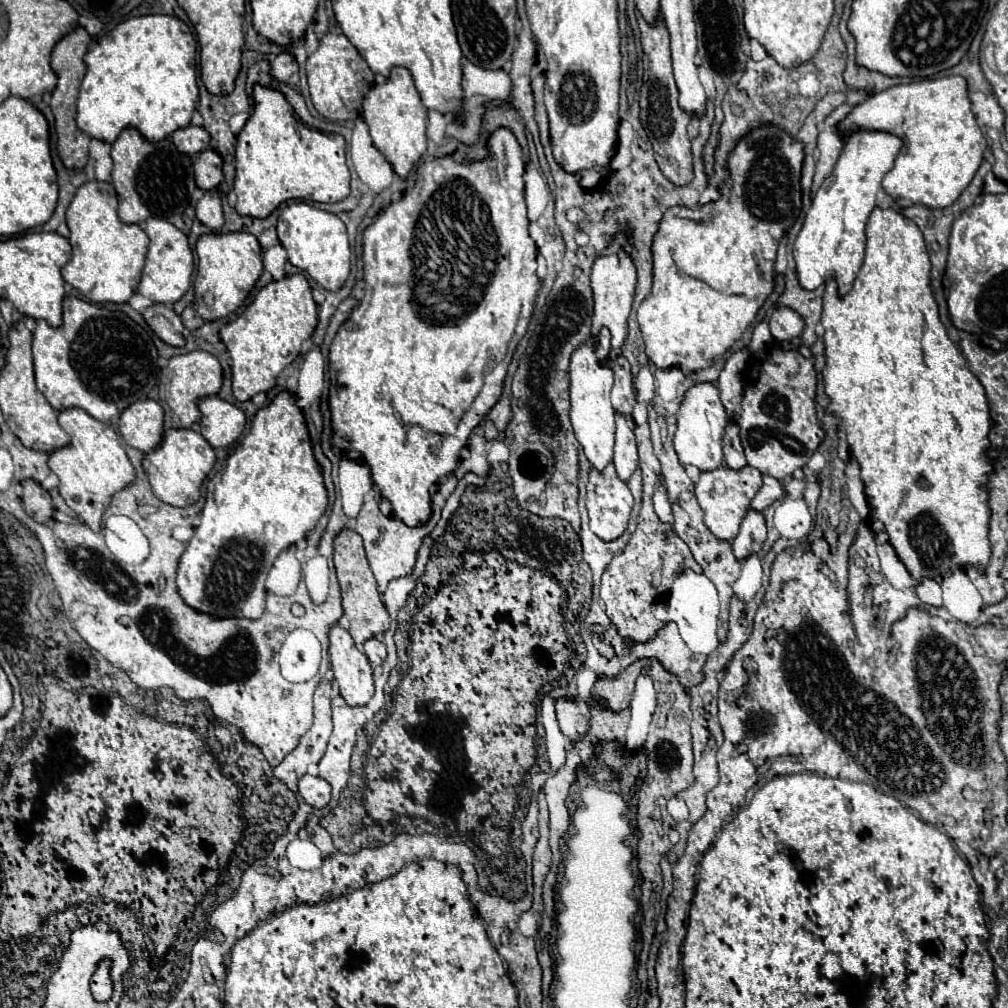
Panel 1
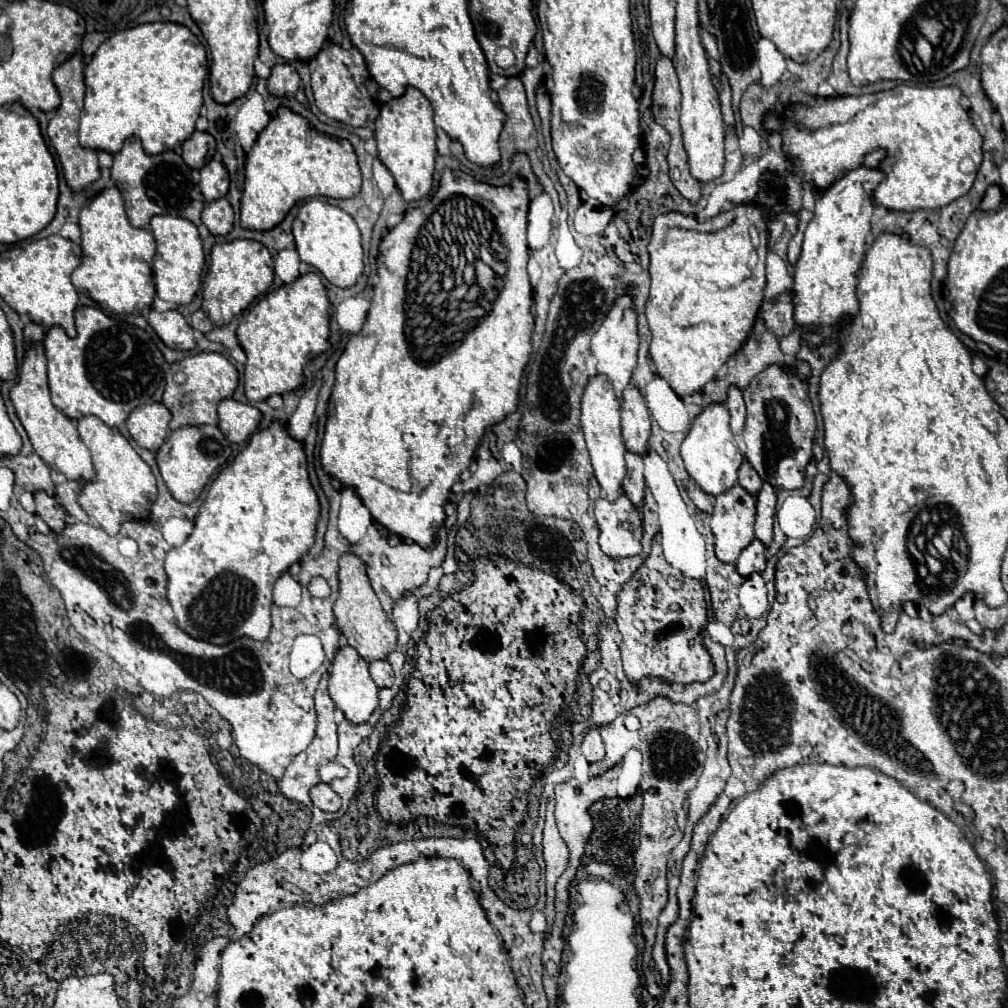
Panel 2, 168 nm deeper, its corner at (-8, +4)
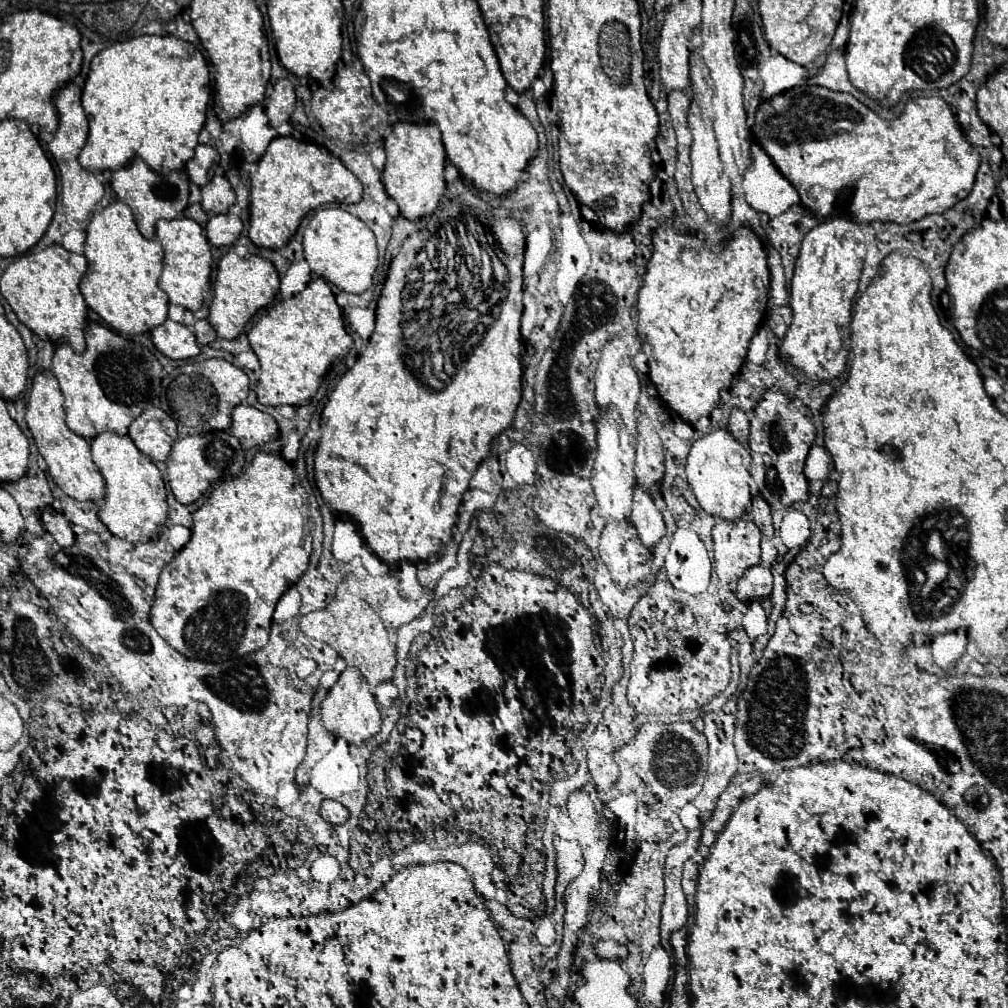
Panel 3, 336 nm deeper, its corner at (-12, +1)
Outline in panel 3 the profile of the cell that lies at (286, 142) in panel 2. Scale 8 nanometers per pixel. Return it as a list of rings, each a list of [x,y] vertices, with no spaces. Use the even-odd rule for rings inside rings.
[[[276,135],[260,155],[258,169],[252,175],[248,237],[262,247],[280,247],[294,235],[308,207],[332,201],[356,203],[360,199],[360,179],[336,155],[292,135]]]

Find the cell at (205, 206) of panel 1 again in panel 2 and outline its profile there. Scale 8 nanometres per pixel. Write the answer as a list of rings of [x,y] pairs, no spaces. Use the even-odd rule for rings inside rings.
[[[226,198],[212,200],[202,210],[202,222],[208,226],[212,234],[228,234],[232,230],[234,212]]]

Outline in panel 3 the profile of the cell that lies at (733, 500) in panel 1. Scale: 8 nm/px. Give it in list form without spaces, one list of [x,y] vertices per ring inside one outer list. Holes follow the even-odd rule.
[[[720,519],[712,529],[714,573],[722,581],[732,581],[750,565],[760,563],[762,531],[748,519]]]

